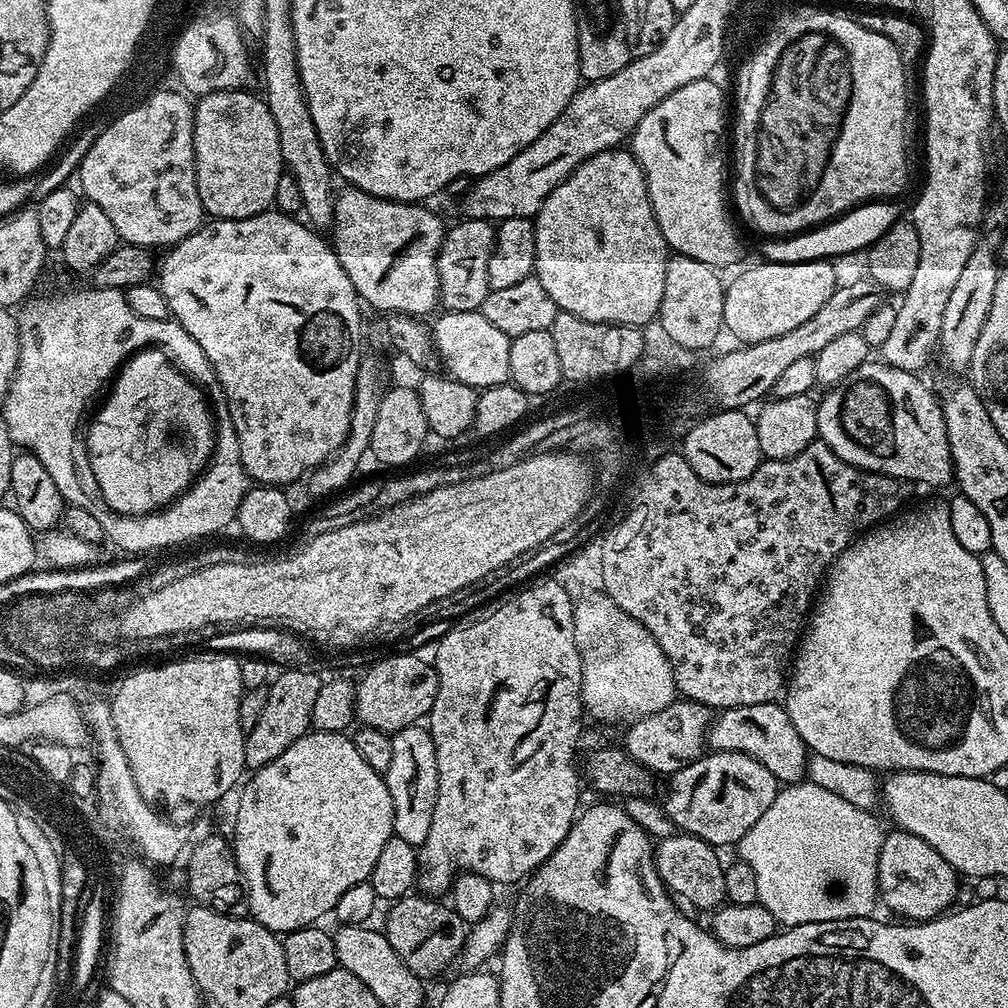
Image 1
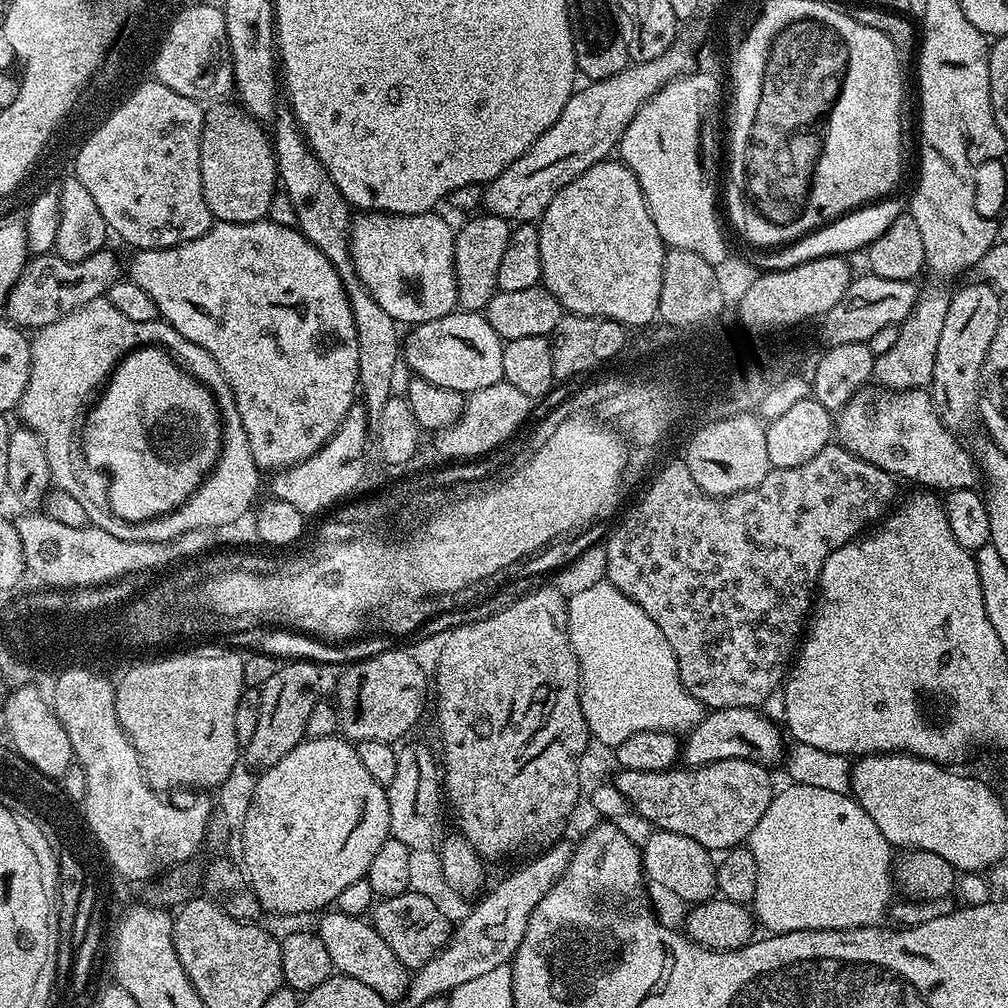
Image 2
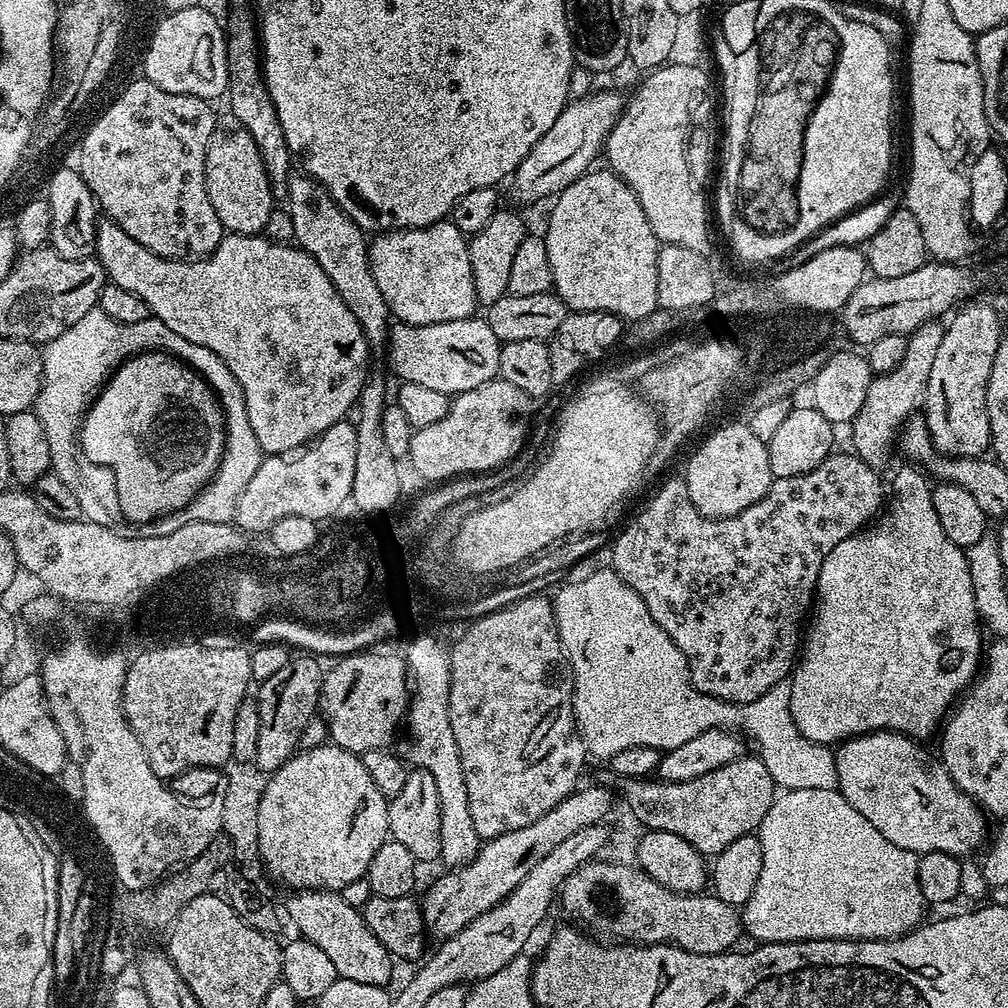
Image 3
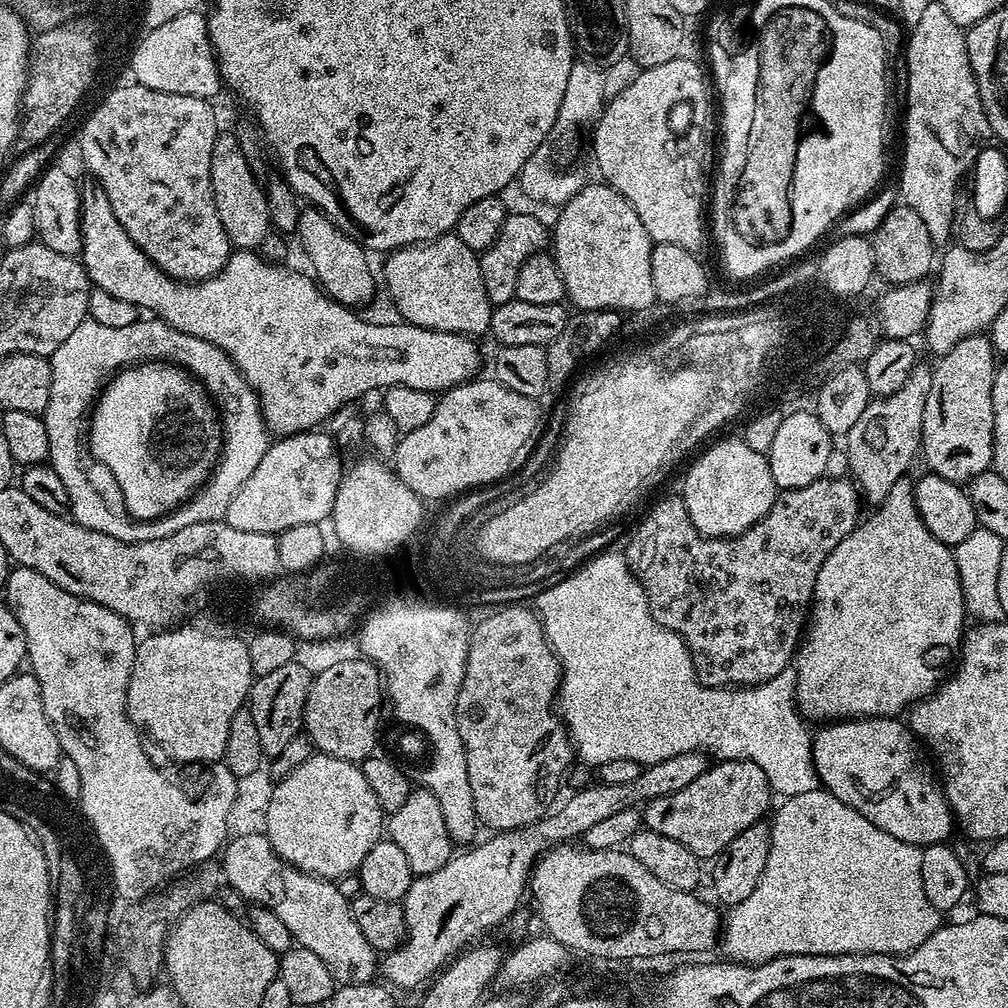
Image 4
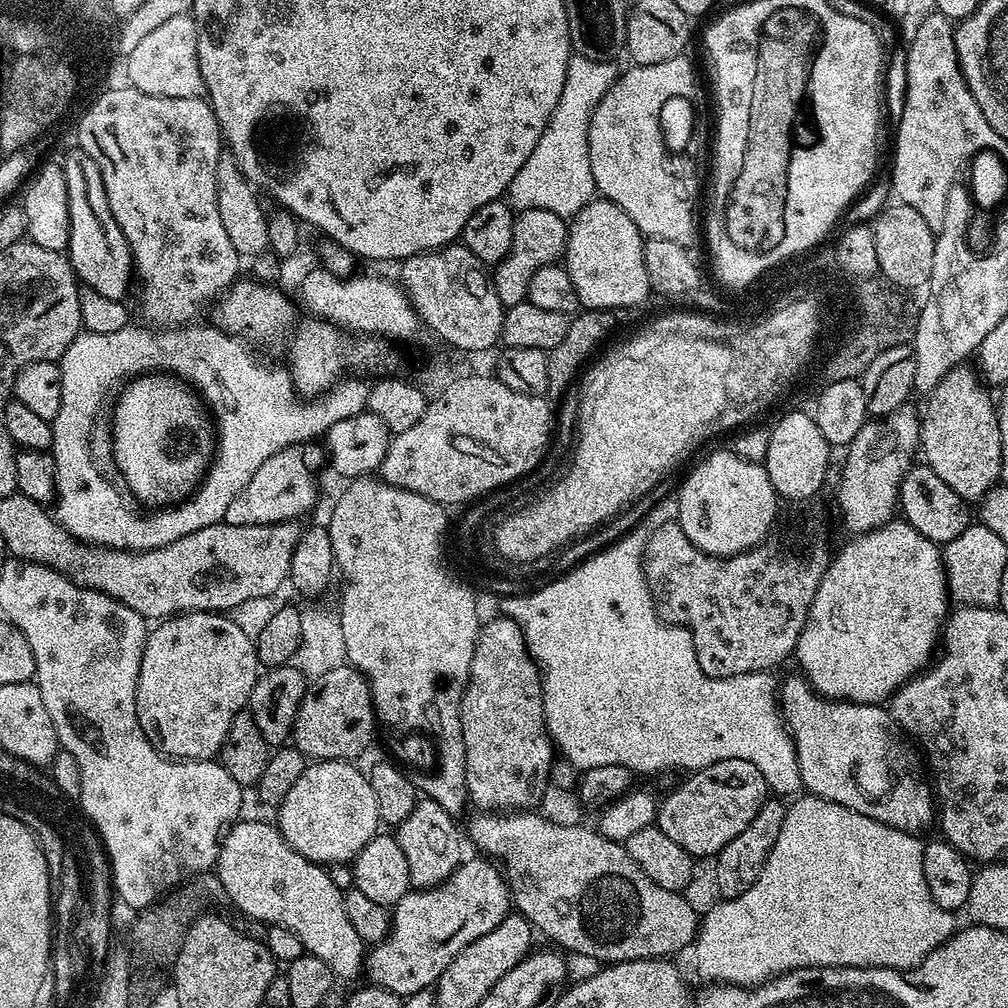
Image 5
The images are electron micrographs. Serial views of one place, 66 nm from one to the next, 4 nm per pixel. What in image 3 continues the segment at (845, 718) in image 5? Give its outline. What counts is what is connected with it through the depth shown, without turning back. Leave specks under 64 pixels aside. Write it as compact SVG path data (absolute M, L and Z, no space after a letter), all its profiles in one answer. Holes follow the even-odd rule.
M868 732L864 736L851 736L835 749L836 788L866 822L874 822L878 830L894 846L902 846L906 851L917 854L925 852L945 852L957 858L964 858L980 843L985 843L989 821L979 804L967 796L950 778L943 764L935 755L923 748L919 739L906 736L902 732Z

